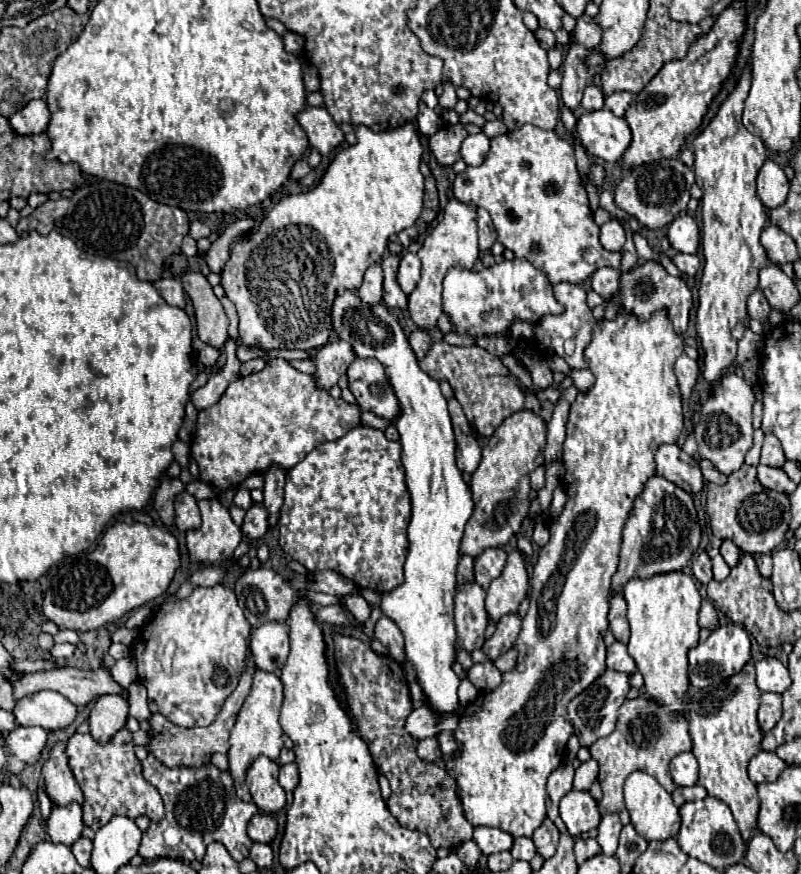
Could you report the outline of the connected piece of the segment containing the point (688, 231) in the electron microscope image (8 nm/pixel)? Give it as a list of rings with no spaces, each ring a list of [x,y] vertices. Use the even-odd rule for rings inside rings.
[[[679,214],[667,230],[667,238],[677,252],[695,254],[699,248],[699,226],[695,218]]]

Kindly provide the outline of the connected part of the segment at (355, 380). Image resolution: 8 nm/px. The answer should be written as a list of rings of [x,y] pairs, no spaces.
[[[355,358],[347,370],[349,390],[357,398],[361,410],[393,422],[401,414],[399,400],[385,376],[385,368],[375,358]]]

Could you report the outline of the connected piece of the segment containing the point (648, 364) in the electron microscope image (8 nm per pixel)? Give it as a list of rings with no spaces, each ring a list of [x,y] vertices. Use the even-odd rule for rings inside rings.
[[[657,312],[653,314],[647,322],[639,322],[637,318],[633,318],[631,314],[619,314],[613,322],[603,320],[599,324],[595,324],[593,328],[593,338],[589,342],[589,346],[585,348],[585,360],[589,364],[589,370],[595,376],[595,384],[591,390],[587,390],[581,398],[577,398],[571,404],[571,412],[569,412],[569,420],[567,420],[567,440],[563,446],[563,462],[565,462],[565,476],[563,476],[563,488],[567,492],[567,502],[561,510],[561,514],[557,518],[551,518],[547,522],[547,528],[551,532],[551,540],[541,548],[539,558],[533,566],[533,578],[531,578],[531,598],[529,598],[529,610],[521,622],[521,632],[517,636],[515,648],[519,652],[517,664],[511,672],[503,674],[503,682],[479,696],[479,700],[475,700],[473,704],[469,704],[463,714],[461,714],[461,722],[455,730],[457,740],[461,740],[463,748],[461,754],[453,760],[453,762],[445,762],[445,770],[451,774],[451,778],[457,782],[457,798],[463,804],[463,812],[465,818],[477,828],[477,826],[491,826],[491,828],[501,828],[505,832],[509,832],[513,838],[519,836],[531,836],[535,828],[541,826],[541,822],[545,820],[545,784],[549,774],[561,764],[563,756],[565,756],[565,746],[569,736],[573,734],[573,726],[571,720],[567,716],[567,704],[581,694],[589,684],[593,684],[603,672],[605,672],[605,644],[603,644],[603,636],[607,632],[607,612],[609,612],[609,588],[611,588],[611,576],[617,572],[617,564],[619,564],[619,548],[621,548],[621,532],[625,526],[625,518],[629,518],[629,510],[633,508],[633,498],[637,498],[637,494],[641,492],[641,486],[645,484],[647,478],[651,478],[655,474],[655,452],[661,444],[673,444],[677,442],[681,430],[683,430],[683,416],[681,416],[681,394],[679,394],[679,386],[677,386],[677,378],[673,372],[673,364],[675,360],[683,354],[683,338],[675,334],[669,318],[665,316],[665,312]]]

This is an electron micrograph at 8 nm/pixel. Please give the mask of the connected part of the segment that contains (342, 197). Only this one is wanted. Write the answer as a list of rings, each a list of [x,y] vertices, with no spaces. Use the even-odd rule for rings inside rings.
[[[407,122],[399,128],[393,128],[393,130],[385,130],[385,132],[379,132],[375,134],[373,130],[369,130],[367,126],[357,126],[357,144],[355,146],[347,146],[343,148],[335,158],[333,162],[329,164],[325,176],[321,178],[321,182],[305,192],[305,194],[291,194],[291,196],[285,196],[267,216],[265,220],[261,222],[259,230],[255,232],[249,232],[245,236],[245,240],[241,238],[233,250],[231,250],[231,258],[229,262],[225,264],[223,268],[223,274],[221,274],[221,286],[225,288],[225,294],[229,296],[229,300],[233,300],[233,304],[237,306],[237,314],[239,314],[239,338],[245,346],[249,348],[259,348],[259,350],[313,350],[313,348],[319,348],[319,346],[325,346],[329,336],[331,336],[331,306],[333,306],[333,300],[335,296],[343,294],[345,290],[359,290],[361,282],[363,282],[363,274],[369,266],[373,264],[379,264],[381,262],[381,256],[387,248],[387,240],[391,234],[397,234],[409,226],[413,226],[423,210],[423,174],[419,172],[419,162],[421,162],[421,154],[423,154],[423,146],[419,142],[419,136],[415,132],[415,124]],[[267,240],[277,240],[275,244],[265,244]]]

